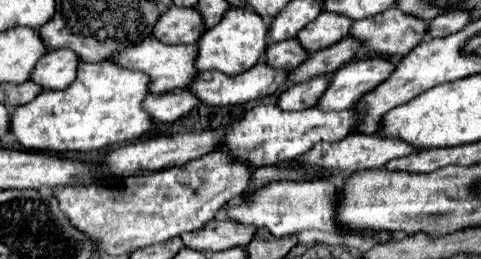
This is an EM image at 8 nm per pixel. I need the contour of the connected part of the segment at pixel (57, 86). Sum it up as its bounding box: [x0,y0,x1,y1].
[32,50,78,90]

